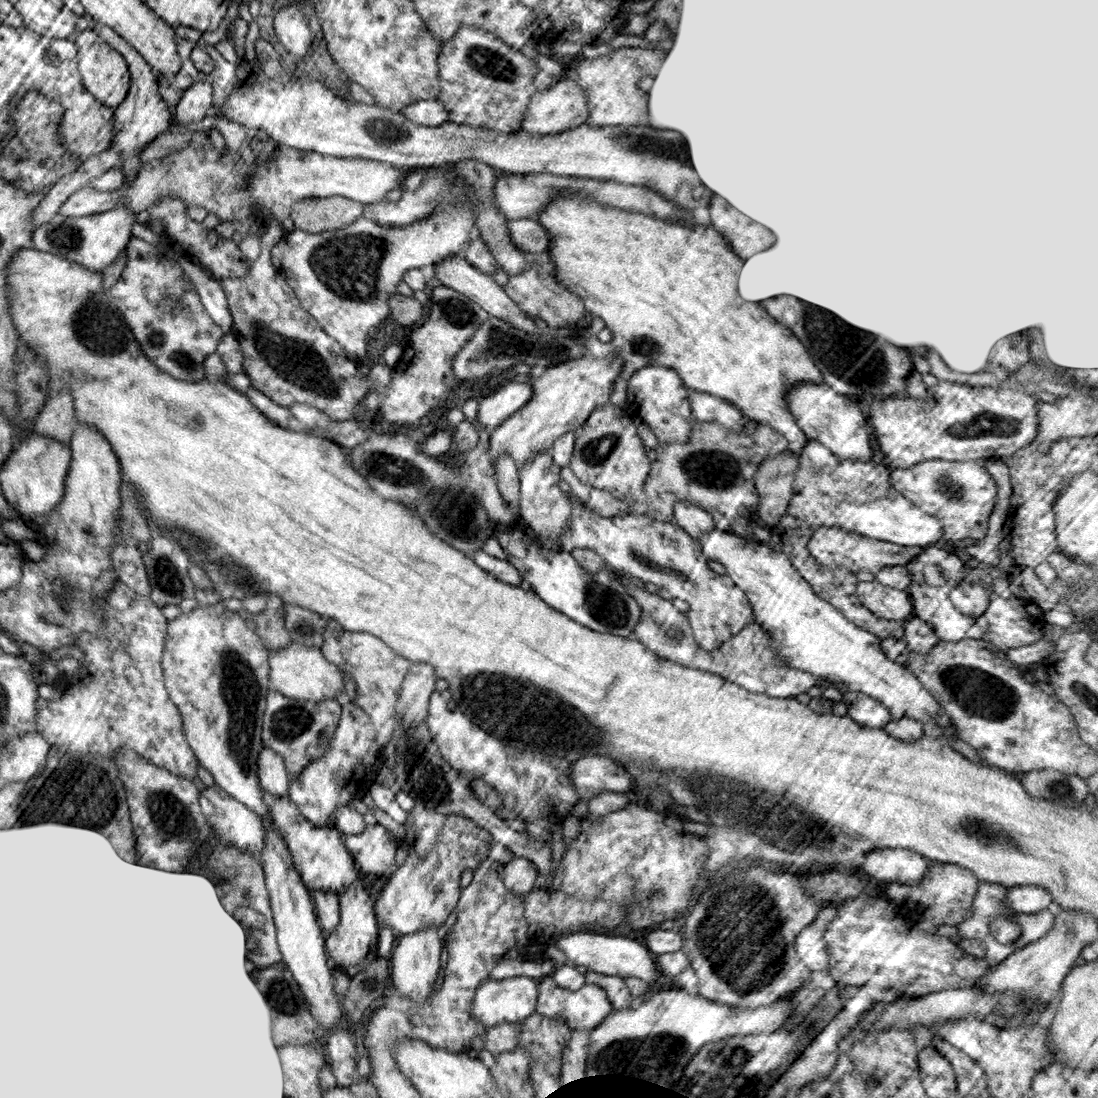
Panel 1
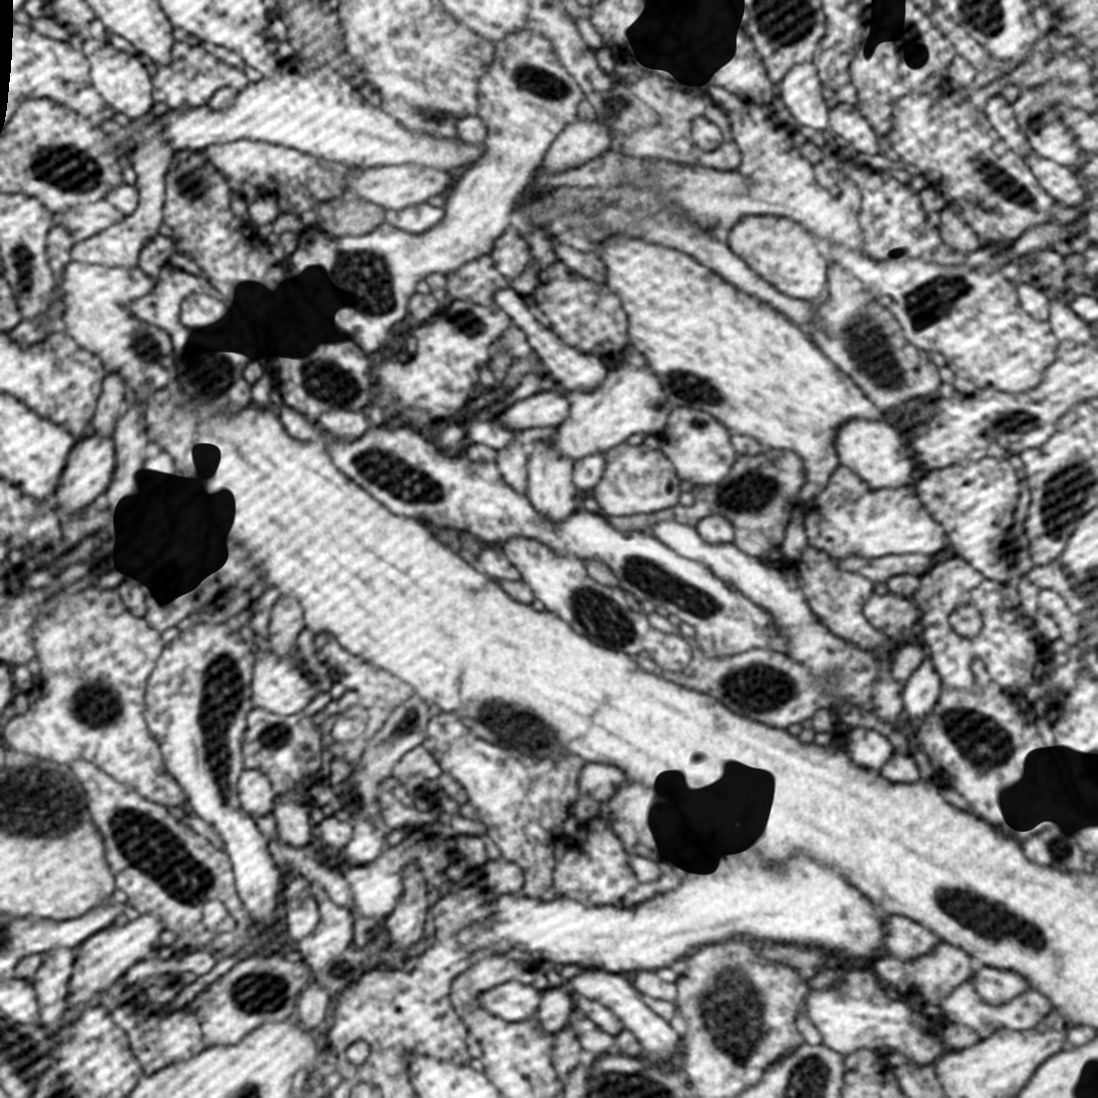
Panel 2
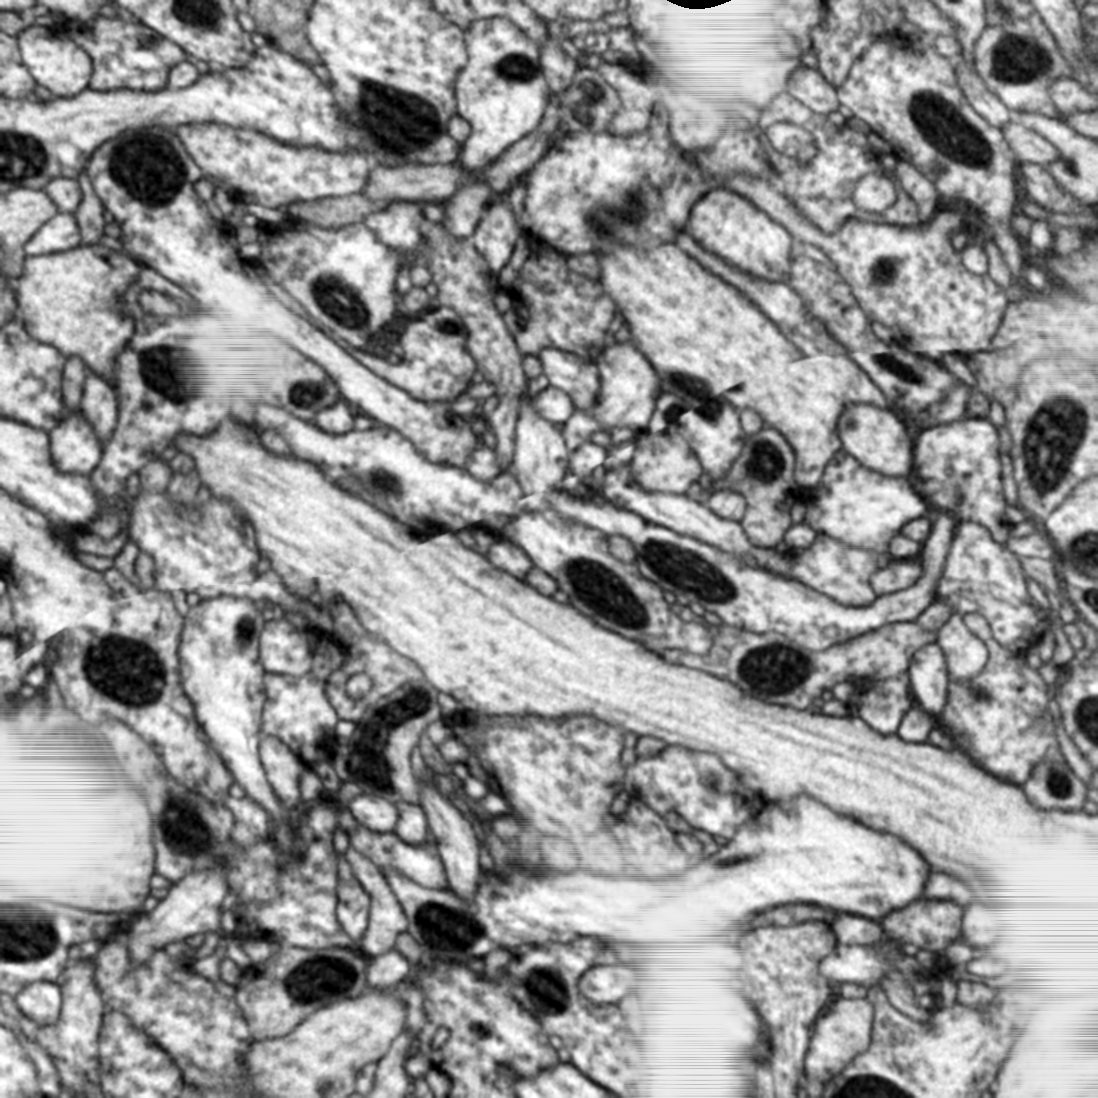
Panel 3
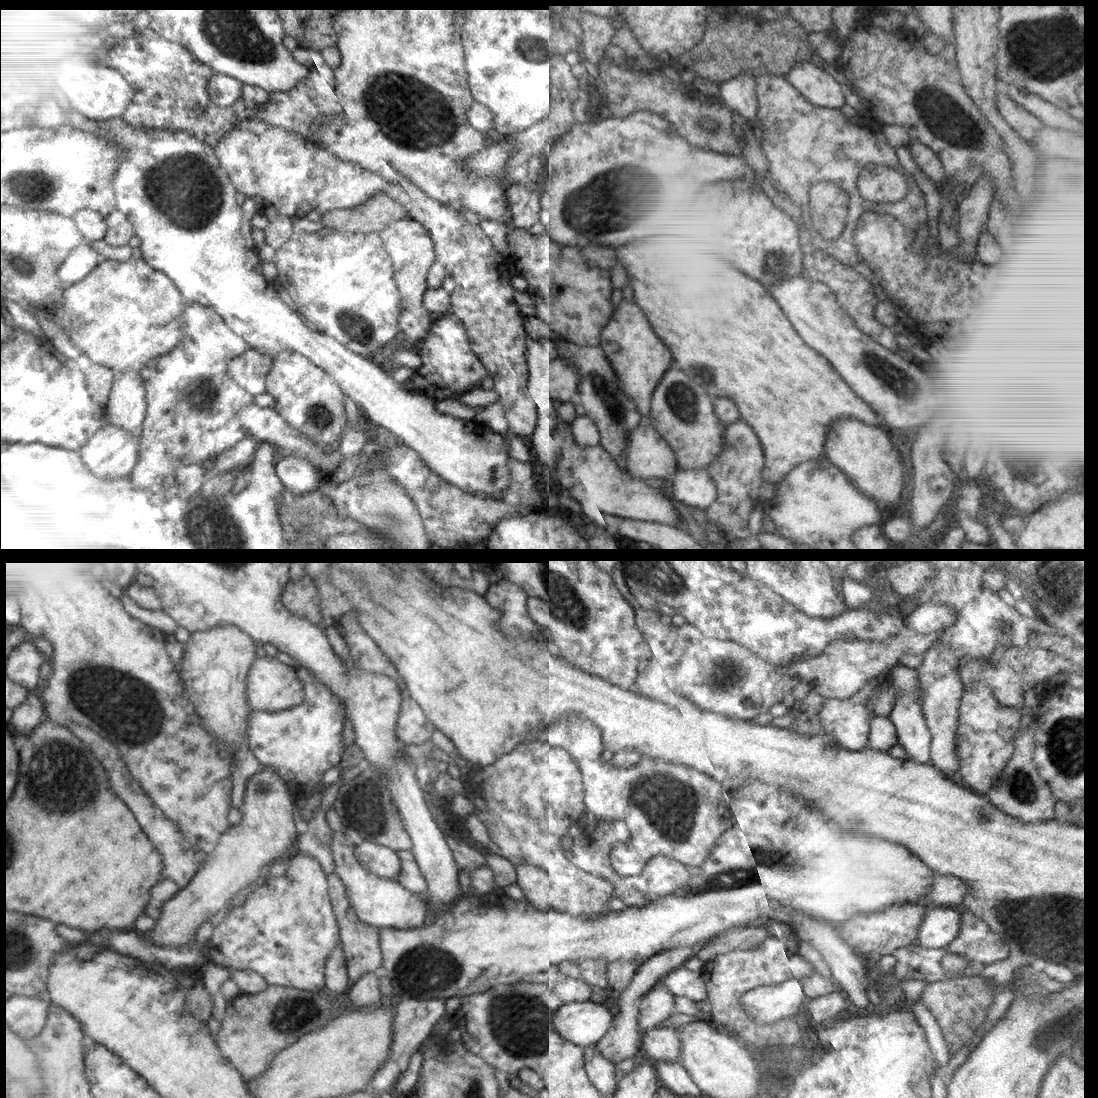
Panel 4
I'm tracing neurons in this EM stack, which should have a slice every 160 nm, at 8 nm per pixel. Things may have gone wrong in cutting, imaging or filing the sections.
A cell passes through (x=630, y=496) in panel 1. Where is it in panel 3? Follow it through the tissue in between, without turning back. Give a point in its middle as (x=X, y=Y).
(x=664, y=463)

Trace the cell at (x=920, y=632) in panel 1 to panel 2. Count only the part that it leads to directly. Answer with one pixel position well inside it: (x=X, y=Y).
(x=922, y=691)

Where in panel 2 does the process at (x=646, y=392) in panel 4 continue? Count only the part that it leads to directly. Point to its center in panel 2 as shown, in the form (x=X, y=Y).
(x=630, y=403)

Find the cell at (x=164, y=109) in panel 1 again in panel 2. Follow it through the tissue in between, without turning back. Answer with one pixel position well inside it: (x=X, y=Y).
(x=119, y=248)

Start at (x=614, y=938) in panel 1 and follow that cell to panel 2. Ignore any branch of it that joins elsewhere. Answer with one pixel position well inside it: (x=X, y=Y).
(x=609, y=990)

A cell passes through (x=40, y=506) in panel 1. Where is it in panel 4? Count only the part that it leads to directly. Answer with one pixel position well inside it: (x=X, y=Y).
(x=113, y=452)

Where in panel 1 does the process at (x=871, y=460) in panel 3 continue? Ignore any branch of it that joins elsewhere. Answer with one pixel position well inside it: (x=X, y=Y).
(x=829, y=418)

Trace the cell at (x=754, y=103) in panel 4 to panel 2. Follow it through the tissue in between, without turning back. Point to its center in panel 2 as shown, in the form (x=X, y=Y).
(x=802, y=89)

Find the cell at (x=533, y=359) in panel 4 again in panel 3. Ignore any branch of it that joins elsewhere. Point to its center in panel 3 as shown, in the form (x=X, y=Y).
(x=541, y=455)

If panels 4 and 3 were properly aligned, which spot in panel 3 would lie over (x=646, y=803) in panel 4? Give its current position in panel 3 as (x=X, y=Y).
(x=685, y=779)

